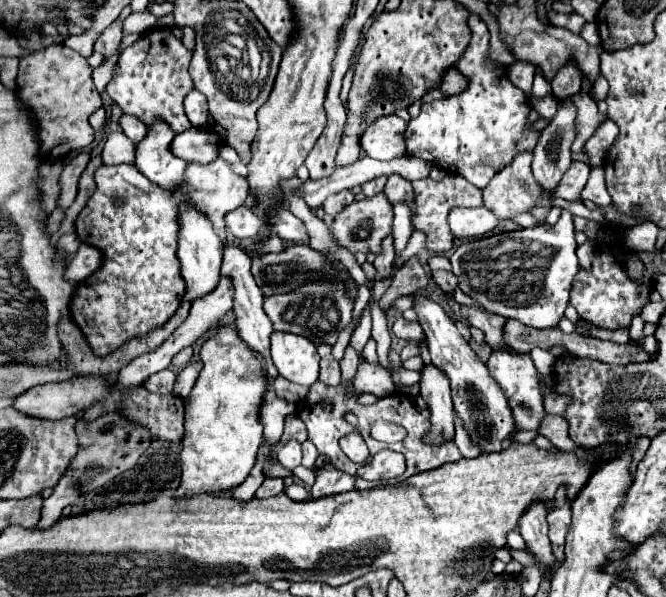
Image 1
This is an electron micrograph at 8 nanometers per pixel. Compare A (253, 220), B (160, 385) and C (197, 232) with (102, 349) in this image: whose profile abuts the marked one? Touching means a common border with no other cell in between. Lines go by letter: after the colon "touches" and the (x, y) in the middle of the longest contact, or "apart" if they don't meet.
A: touches (225, 217)
B: apart
C: touches (177, 240)

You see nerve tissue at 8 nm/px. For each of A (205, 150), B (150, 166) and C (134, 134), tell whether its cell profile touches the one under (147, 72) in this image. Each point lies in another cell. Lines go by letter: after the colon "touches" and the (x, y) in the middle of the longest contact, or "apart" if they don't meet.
A: touches (184, 131)
B: touches (165, 122)
C: touches (137, 117)

